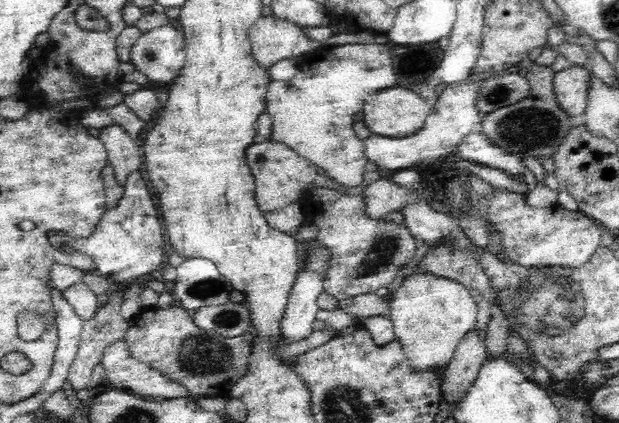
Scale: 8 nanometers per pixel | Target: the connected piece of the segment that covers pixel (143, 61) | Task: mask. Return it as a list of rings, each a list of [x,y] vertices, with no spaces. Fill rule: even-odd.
[[[168,22],[144,31],[130,47],[129,62],[148,81],[170,84],[184,65],[184,36]]]

